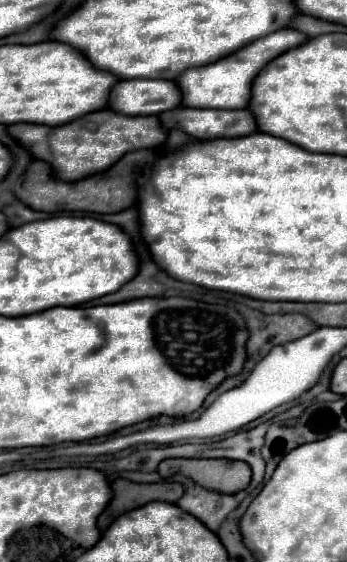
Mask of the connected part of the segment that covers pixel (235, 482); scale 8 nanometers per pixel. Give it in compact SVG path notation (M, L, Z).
M173 458L163 460L157 472L168 479L174 474L191 478L207 490L219 490L219 494L241 492L251 482L251 468L247 462L239 460L193 460L193 458Z

